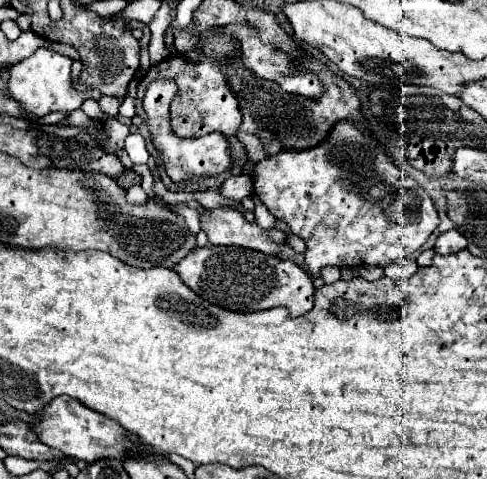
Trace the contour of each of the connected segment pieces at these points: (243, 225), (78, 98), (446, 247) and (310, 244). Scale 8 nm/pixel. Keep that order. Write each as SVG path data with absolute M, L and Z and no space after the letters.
M219 207L209 215L201 215L201 229L213 245L239 245L267 255L281 251L281 243L271 241L255 221L247 221L243 213L231 207Z
M39 47L31 57L9 67L9 73L11 73L9 93L11 93L11 97L17 99L27 111L31 111L37 117L45 117L51 111L65 111L67 113L67 111L81 107L81 103L85 99L98 100L103 97L103 94L97 89L85 94L75 91L71 87L71 77L69 77L71 63L73 63L71 57L61 55L57 51L51 51L47 47Z
M451 229L451 231L445 231L437 237L435 241L435 253L441 253L441 255L451 255L451 253L457 253L461 249L467 247L467 239L463 233Z
M337 121L327 139L313 149L281 151L271 159L255 163L253 187L271 215L287 223L291 233L299 235L307 243L305 263L309 267L307 271L313 275L319 275L319 269L325 265L391 265L393 261L409 257L421 249L439 225L439 215L431 197L417 185L415 179L411 179L389 159L371 135L357 129L351 121Z

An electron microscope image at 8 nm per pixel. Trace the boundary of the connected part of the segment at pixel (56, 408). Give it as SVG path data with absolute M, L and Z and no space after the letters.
M57 397L51 399L39 413L33 415L35 423L31 423L31 431L37 435L37 439L53 449L59 449L61 453L83 459L87 463L93 463L93 459L101 457L117 457L123 459L127 455L127 435L119 423L113 419L85 407L83 403L75 401L73 397Z

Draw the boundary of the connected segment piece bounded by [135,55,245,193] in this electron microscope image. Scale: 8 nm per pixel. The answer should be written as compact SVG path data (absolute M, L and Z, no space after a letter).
M173 55L173 57L163 59L161 63L149 67L149 71L145 73L145 77L143 77L143 79L139 81L139 85L137 85L135 103L135 112L137 115L141 115L143 120L143 123L138 128L139 132L145 139L148 152L156 161L163 183L168 185L171 183L171 179L164 169L163 161L159 159L161 155L159 155L152 142L147 127L148 117L143 108L143 97L145 97L145 91L147 91L147 87L149 87L149 83L151 83L151 81L159 81L159 79L175 81L177 87L179 87L179 91L175 93L175 97L173 97L173 101L171 101L171 129L173 129L173 133L179 135L181 139L191 139L191 137L203 137L203 135L207 135L207 133L219 131L219 133L223 133L223 135L227 137L227 141L229 141L229 153L233 155L233 167L231 167L229 171L217 177L205 178L204 181L201 181L201 184L195 181L187 185L182 185L181 191L194 193L198 190L206 191L212 188L217 189L223 183L225 177L229 177L229 175L239 175L239 173L241 173L241 153L245 153L241 141L235 137L237 127L239 127L239 123L241 123L241 109L239 109L239 101L237 101L237 97L235 97L231 85L227 83L227 75L223 73L221 63L215 61L213 57L205 57L205 59L199 61L199 63L191 63L191 61L187 61L187 57Z

